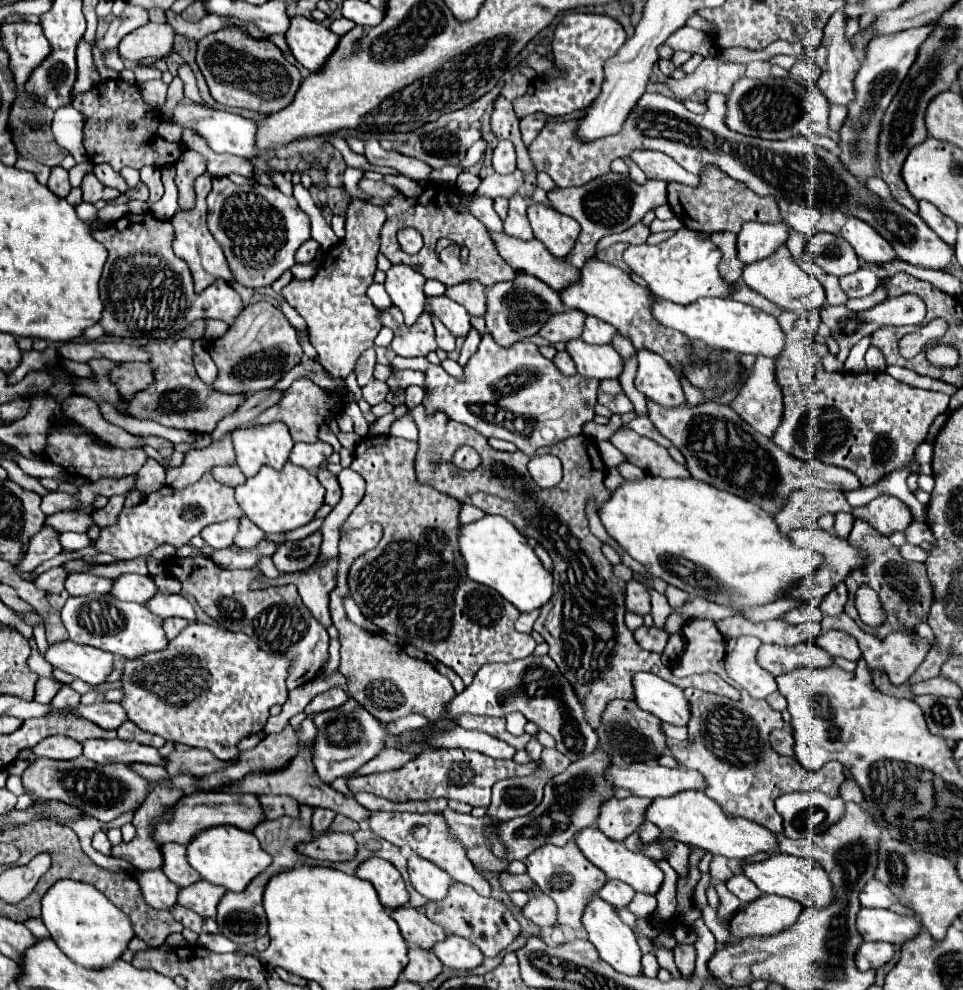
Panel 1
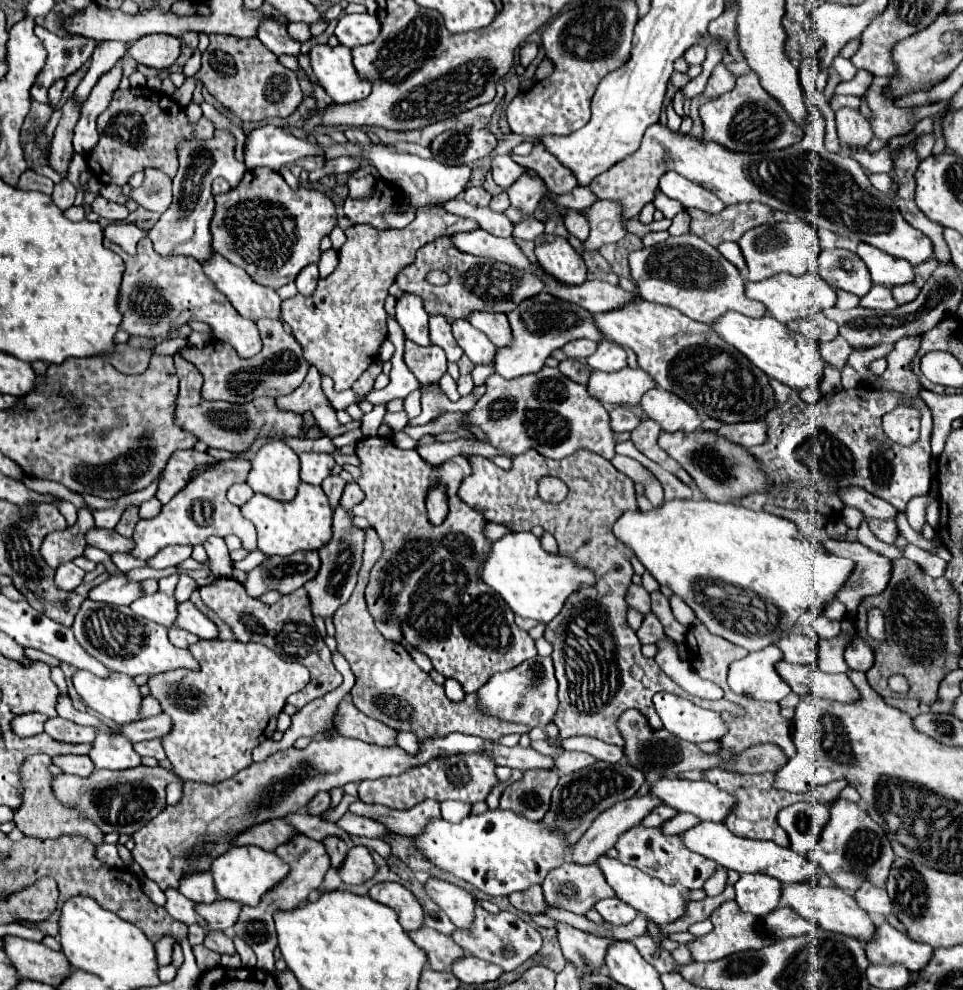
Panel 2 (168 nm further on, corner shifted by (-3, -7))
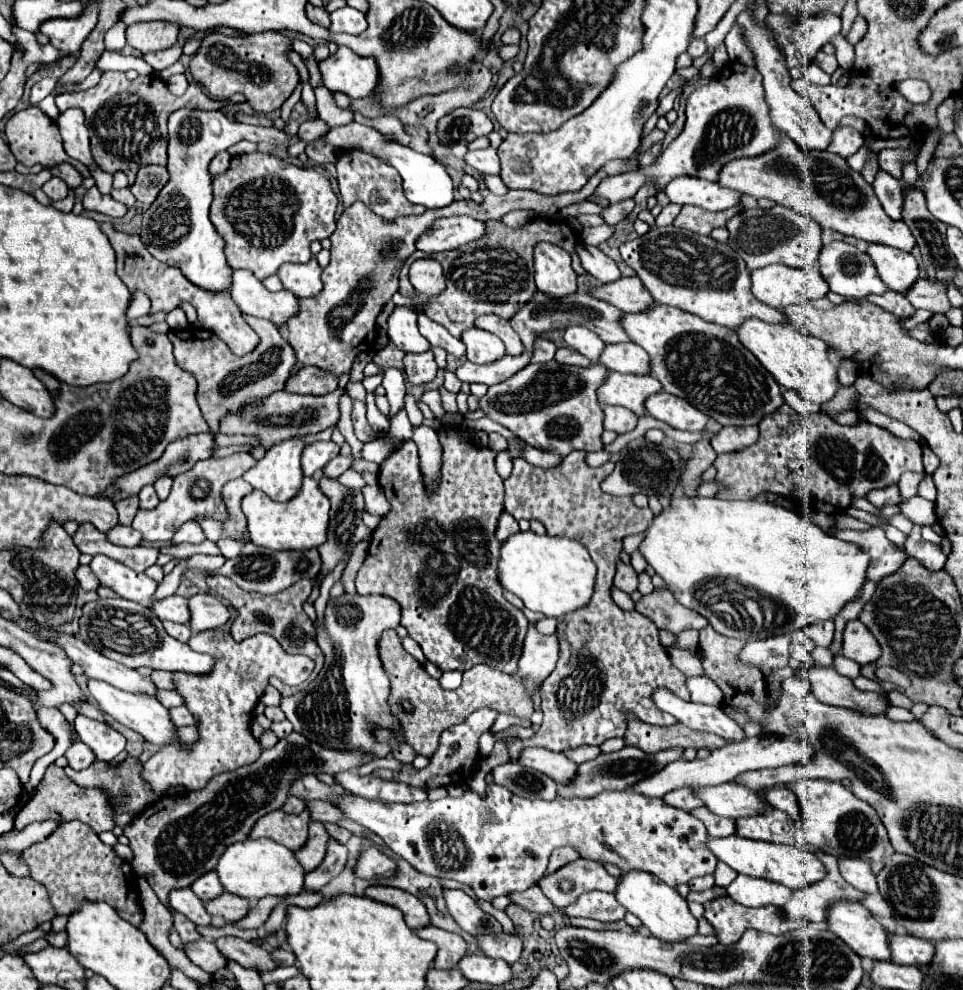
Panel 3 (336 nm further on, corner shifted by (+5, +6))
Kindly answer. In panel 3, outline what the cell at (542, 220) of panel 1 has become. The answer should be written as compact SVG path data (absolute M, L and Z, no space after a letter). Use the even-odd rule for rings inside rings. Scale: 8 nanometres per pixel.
M538 243L534 249L536 287L548 297L568 297L576 293L576 279L570 255L552 243Z

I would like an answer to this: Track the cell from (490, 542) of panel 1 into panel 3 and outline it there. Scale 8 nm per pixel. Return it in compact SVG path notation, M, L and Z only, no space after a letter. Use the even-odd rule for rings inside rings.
M532 531L526 533L516 533L512 535L506 543L502 543L500 549L500 583L504 589L512 591L514 595L518 595L524 605L532 611L544 613L546 617L562 617L568 615L576 609L582 609L584 605L588 605L592 591L594 591L594 577L596 577L596 565L588 555L588 549L584 549L584 545L580 545L574 539L564 539L564 537L548 537L548 535L536 535Z

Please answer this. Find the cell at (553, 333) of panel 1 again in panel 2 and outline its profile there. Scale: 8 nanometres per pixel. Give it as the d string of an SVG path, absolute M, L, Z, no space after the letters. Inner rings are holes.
M580 338L580 340L572 340L572 342L568 342L568 344L562 346L562 352L564 352L568 358L576 358L576 360L586 358L586 356L592 354L594 350L596 350L596 342L592 342L592 340L584 340L584 338Z

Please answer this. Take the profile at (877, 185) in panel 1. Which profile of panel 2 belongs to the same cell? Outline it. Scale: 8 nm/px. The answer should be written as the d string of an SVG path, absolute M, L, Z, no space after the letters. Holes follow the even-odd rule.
M870 174L868 178L870 178L872 186L876 186L880 192L884 192L884 194L890 192L890 188L892 188L892 180L890 180L888 174Z

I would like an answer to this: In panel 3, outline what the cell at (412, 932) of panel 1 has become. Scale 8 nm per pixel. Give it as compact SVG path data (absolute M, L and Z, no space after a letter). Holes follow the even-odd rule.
M428 925L424 929L418 929L416 935L438 945L438 955L434 959L436 969L454 969L460 957L466 955L466 941L456 933L446 933L434 925Z

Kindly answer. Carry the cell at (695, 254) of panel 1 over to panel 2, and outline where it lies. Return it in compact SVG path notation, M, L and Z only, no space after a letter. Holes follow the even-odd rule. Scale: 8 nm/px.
M690 232L682 236L670 236L666 242L652 248L636 250L628 256L628 262L632 278L638 284L640 298L672 306L696 322L710 324L726 310L734 310L752 318L764 316L766 308L746 296L744 280L736 266L724 260L714 246Z

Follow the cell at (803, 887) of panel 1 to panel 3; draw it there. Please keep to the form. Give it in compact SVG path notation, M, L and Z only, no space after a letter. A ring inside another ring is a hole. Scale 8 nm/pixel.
M838 901L828 911L828 929L840 937L854 953L872 961L892 961L888 931L862 905Z

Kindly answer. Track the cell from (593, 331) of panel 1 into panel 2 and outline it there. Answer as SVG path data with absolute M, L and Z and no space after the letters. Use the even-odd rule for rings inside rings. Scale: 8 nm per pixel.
M602 338L598 342L596 354L588 356L586 364L594 370L606 370L606 372L620 370L626 366L626 350L620 344L612 342L608 338Z

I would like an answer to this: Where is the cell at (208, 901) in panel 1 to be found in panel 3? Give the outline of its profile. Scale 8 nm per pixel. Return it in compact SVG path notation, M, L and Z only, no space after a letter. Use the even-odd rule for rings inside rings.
M224 893L206 903L208 913L216 919L224 919L226 923L236 923L236 921L244 919L248 915L250 907L252 907L250 901L244 901L242 897L232 897L230 893Z

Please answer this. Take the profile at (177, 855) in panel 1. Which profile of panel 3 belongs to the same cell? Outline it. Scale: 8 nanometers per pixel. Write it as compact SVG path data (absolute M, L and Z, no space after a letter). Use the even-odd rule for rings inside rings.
M210 871L206 875L202 875L192 887L190 887L202 901L210 901L218 895L224 893L224 887L220 885L220 879L216 877L216 871Z

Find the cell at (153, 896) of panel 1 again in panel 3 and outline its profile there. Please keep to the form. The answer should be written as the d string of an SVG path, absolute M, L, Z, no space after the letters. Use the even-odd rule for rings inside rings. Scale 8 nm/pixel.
M176 889L170 893L170 903L176 911L184 913L194 925L210 925L210 915L204 907L204 903L190 891L190 889Z

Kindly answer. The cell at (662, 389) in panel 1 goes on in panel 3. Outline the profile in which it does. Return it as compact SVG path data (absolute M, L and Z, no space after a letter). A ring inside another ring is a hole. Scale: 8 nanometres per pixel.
M660 391L646 399L646 411L658 419L668 423L674 429L680 431L704 431L708 417L700 413L696 407L692 407L688 401L674 397L666 391Z

